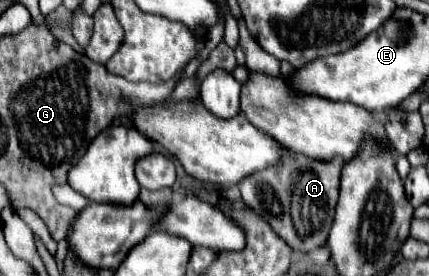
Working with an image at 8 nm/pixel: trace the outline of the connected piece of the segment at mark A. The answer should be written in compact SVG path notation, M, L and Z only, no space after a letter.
M292 153L292 157L294 159L286 159L278 169L266 169L246 177L238 187L244 203L262 215L294 251L310 253L312 249L322 247L328 239L344 161L336 157L328 163L320 163L298 153Z

